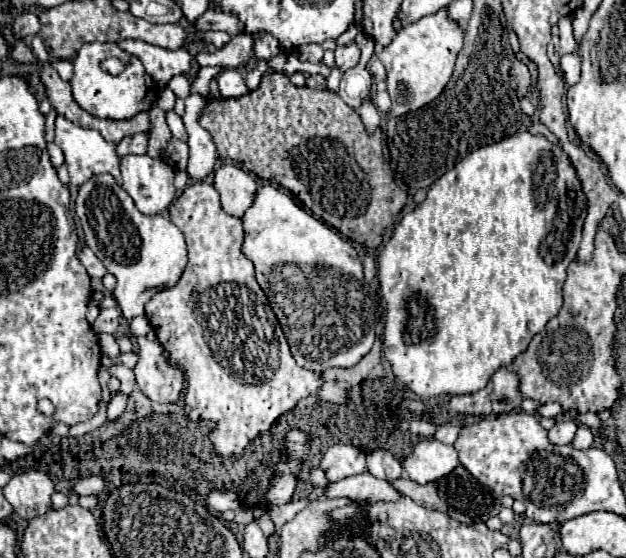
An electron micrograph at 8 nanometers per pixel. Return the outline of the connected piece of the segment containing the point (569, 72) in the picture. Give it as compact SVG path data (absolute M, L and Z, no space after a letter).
M576 52L564 54L560 60L560 68L564 72L564 80L568 86L572 86L580 80L580 56Z

